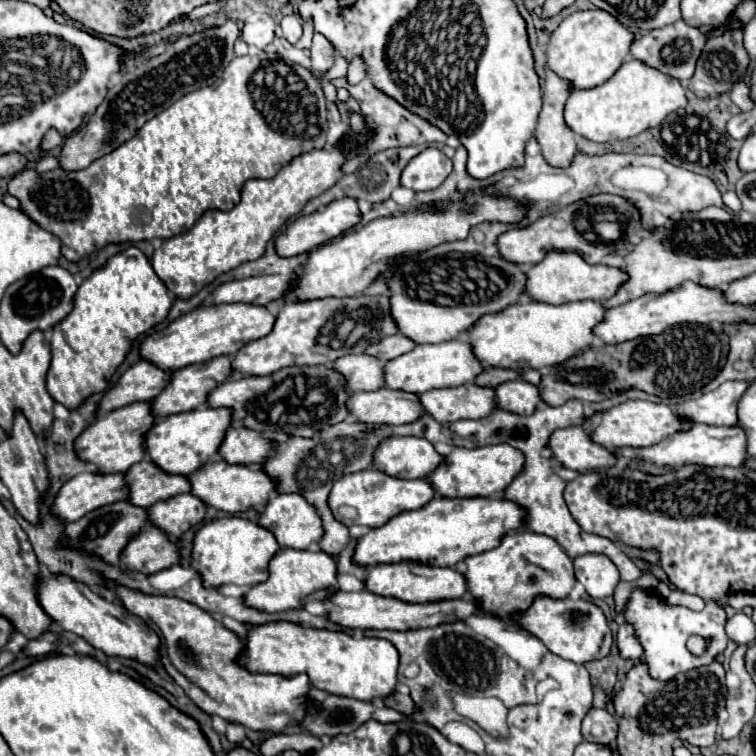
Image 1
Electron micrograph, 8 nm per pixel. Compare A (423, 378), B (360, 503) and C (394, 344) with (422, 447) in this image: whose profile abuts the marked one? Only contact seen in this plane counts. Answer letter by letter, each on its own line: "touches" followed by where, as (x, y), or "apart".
A: apart
B: touches (398, 477)
C: apart

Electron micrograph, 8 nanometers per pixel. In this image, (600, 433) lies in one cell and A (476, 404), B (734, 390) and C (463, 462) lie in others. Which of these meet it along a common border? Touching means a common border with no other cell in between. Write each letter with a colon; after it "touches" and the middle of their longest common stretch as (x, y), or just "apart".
A: apart
B: touches (682, 416)
C: apart

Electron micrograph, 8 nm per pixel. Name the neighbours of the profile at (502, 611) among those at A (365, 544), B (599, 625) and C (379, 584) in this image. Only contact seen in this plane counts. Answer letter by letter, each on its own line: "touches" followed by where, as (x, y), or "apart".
A: touches (493, 547)
B: touches (533, 600)
C: touches (466, 582)

